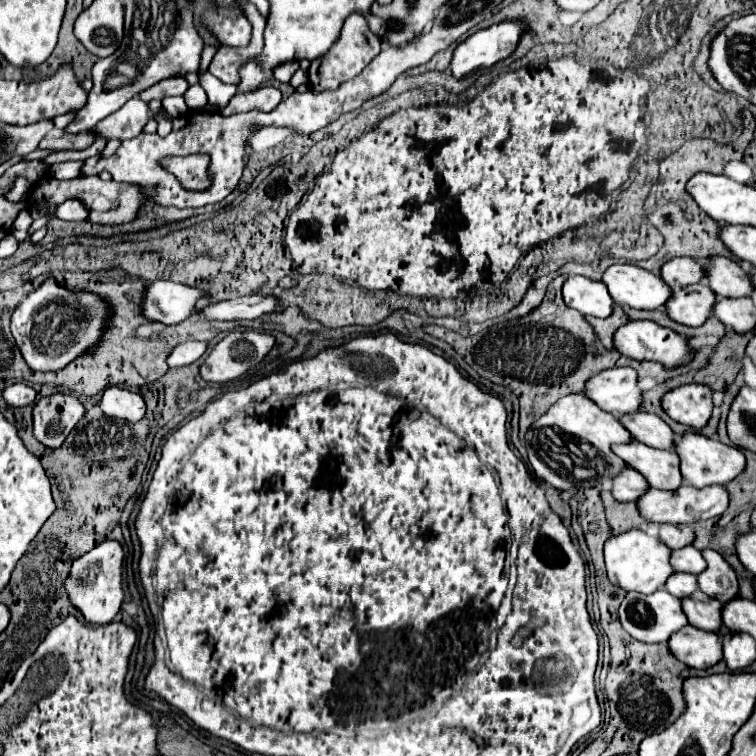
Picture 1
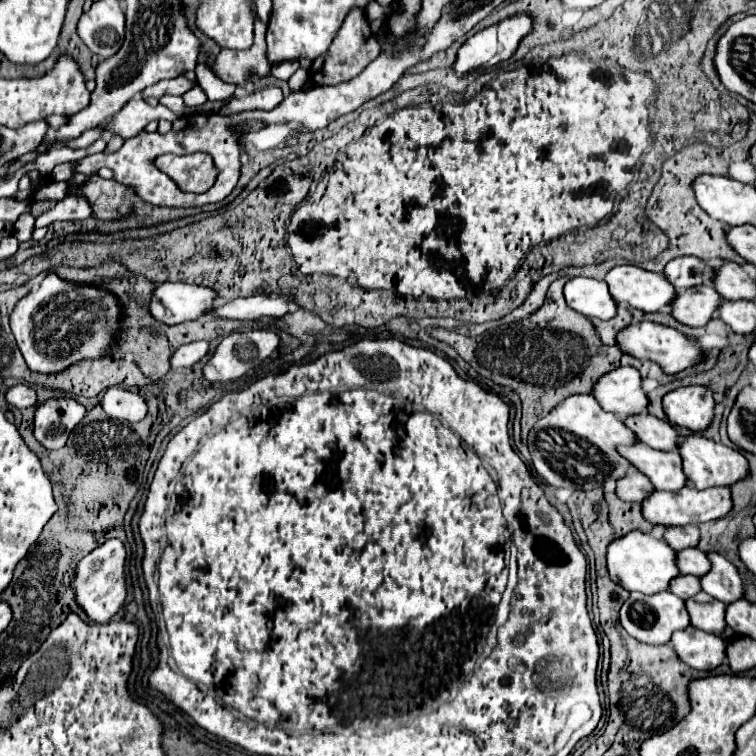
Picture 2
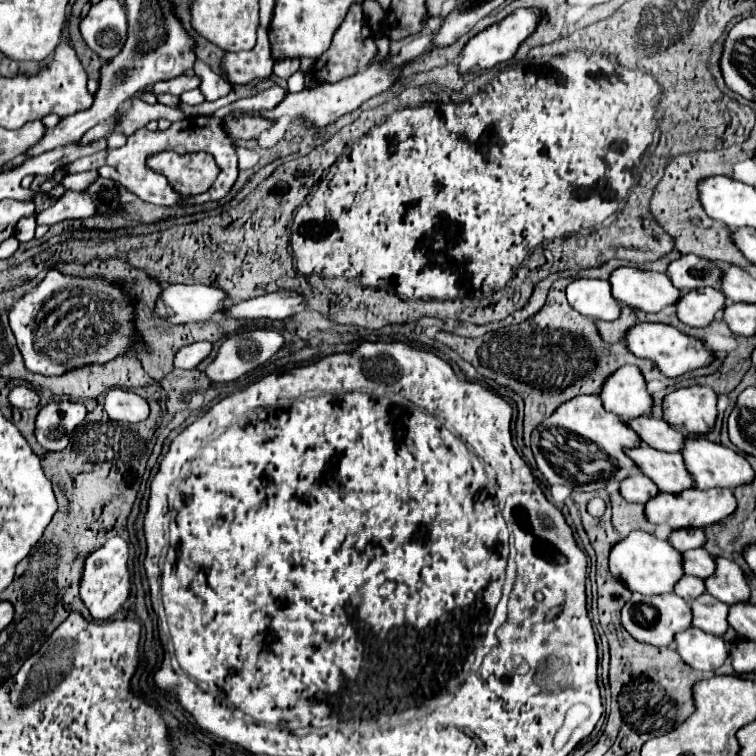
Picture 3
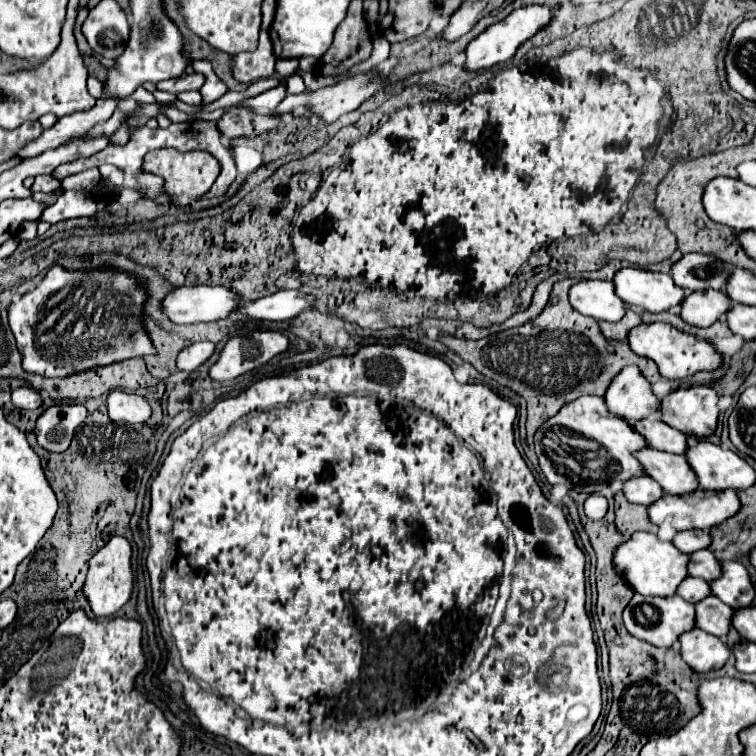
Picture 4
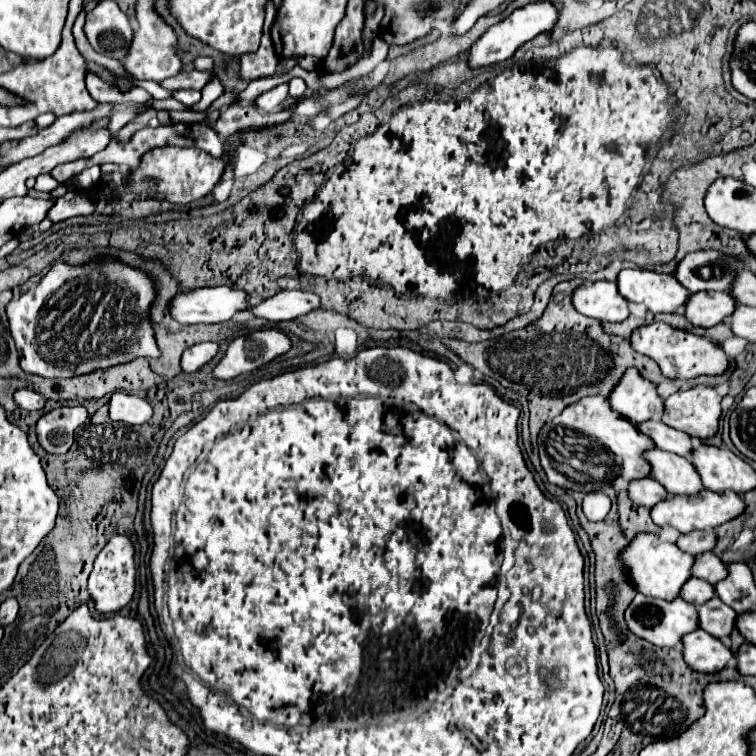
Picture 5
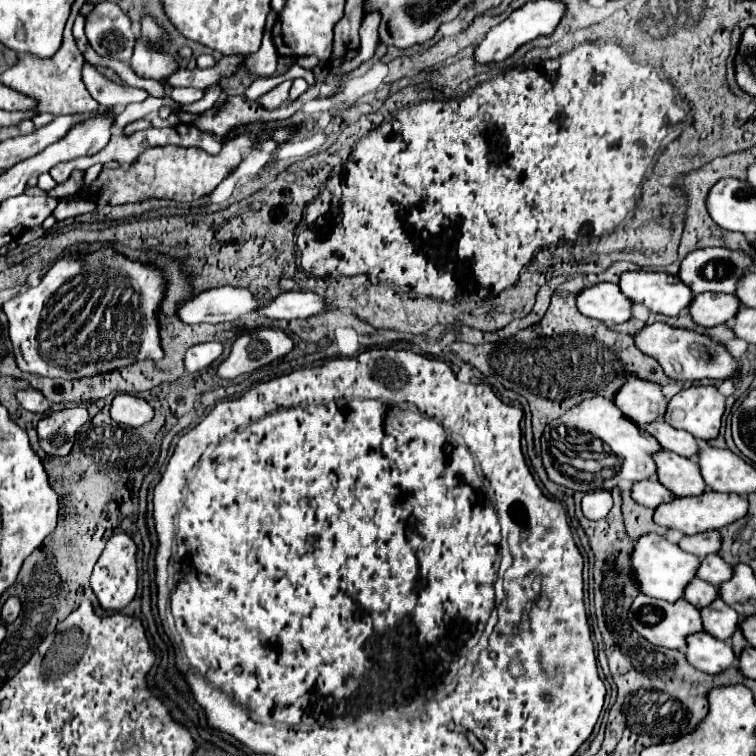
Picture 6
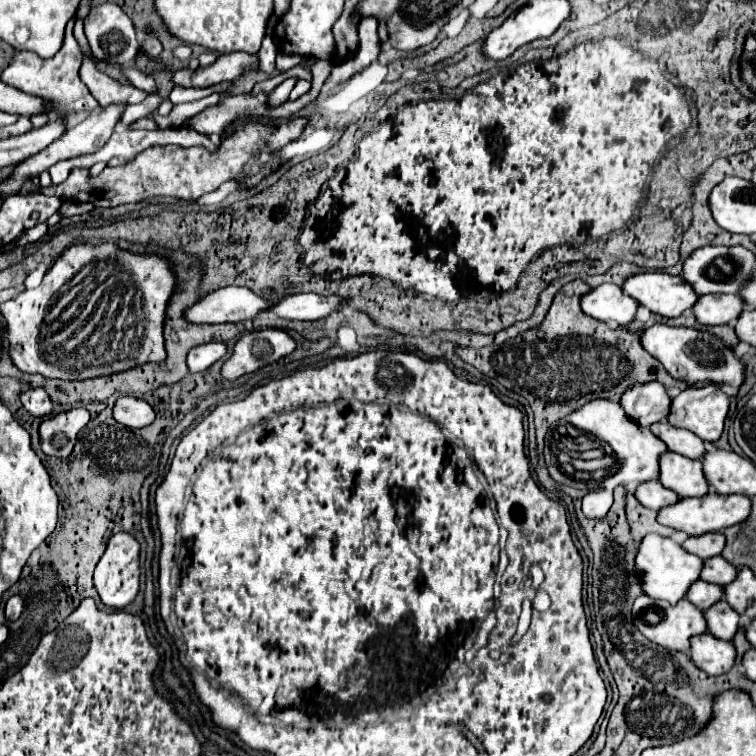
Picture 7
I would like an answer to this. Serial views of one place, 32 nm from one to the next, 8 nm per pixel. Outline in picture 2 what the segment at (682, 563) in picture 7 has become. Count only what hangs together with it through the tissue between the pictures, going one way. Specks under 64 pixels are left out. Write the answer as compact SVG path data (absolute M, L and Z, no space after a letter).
M632 530L608 544L608 550L606 550L608 574L612 582L620 584L628 592L636 590L642 594L656 594L656 592L668 590L668 582L680 574L674 564L674 556L676 552L664 540L656 540L650 534Z

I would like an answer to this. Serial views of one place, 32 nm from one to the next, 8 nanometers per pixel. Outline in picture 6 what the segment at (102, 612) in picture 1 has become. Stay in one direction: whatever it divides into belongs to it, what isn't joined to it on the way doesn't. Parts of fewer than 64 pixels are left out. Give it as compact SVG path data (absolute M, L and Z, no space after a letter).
M116 534L108 540L104 552L100 554L92 578L90 578L90 588L96 594L100 608L108 612L122 610L128 606L136 594L138 588L138 568L136 568L136 544L128 534Z

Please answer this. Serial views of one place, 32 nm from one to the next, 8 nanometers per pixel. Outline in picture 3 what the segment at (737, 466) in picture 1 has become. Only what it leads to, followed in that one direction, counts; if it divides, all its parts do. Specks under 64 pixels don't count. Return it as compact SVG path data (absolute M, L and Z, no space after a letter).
M704 436L686 438L684 448L682 448L682 456L684 456L684 464L688 468L688 474L692 476L696 488L700 488L700 490L736 488L736 484L752 482L752 468L742 454L738 454L738 452L734 452L734 450L722 446L722 444L710 442Z

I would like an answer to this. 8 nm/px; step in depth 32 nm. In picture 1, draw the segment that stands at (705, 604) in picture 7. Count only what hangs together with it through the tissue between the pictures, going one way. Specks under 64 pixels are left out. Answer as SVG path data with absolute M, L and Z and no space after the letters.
M674 572L668 580L666 580L666 590L676 596L676 598L686 598L690 596L694 590L698 590L696 584L696 576L688 574L688 572Z

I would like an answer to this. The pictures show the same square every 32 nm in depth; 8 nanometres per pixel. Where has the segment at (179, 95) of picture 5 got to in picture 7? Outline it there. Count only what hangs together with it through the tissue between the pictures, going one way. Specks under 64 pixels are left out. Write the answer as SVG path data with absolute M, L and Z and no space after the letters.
M176 86L172 92L170 92L170 100L174 104L182 104L182 102L194 102L194 100L200 100L204 98L206 94L210 94L212 88L182 88L182 86Z

